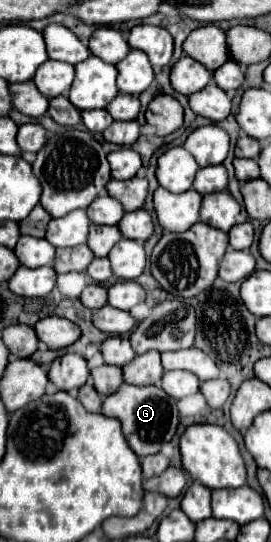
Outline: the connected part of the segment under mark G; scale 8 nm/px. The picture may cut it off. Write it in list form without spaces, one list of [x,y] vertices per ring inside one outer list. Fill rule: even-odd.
[[[121,384],[115,394],[109,394],[103,400],[105,416],[113,416],[121,420],[123,434],[131,450],[143,458],[149,454],[155,454],[161,450],[163,442],[169,442],[177,430],[179,424],[179,412],[177,412],[177,400],[165,394],[157,386],[133,386],[133,384]]]

